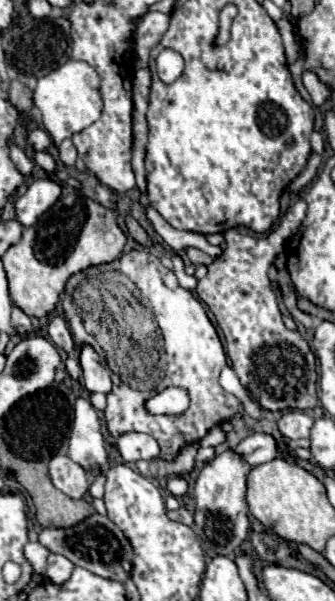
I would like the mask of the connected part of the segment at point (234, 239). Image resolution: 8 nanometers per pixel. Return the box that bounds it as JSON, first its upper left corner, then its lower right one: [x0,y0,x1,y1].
[196,199,318,409]

